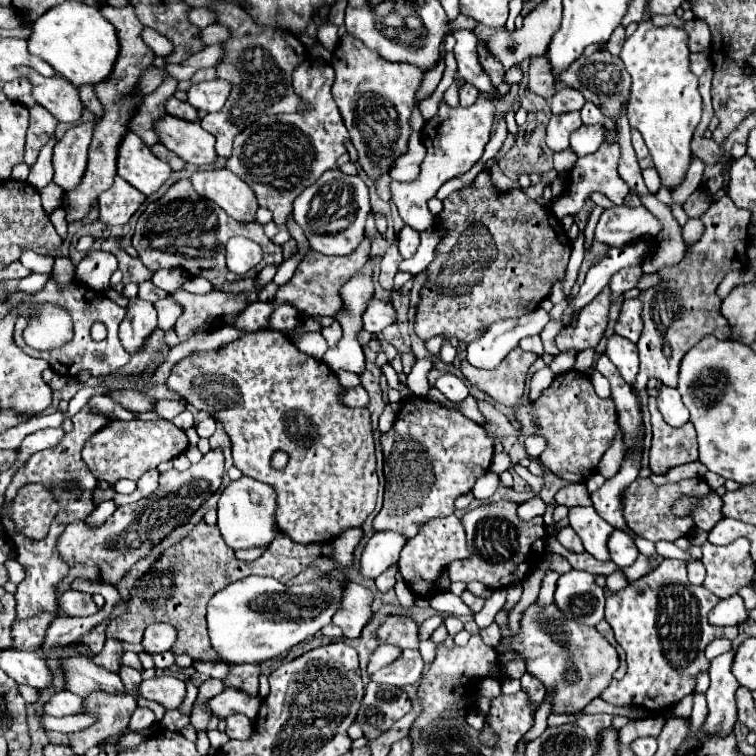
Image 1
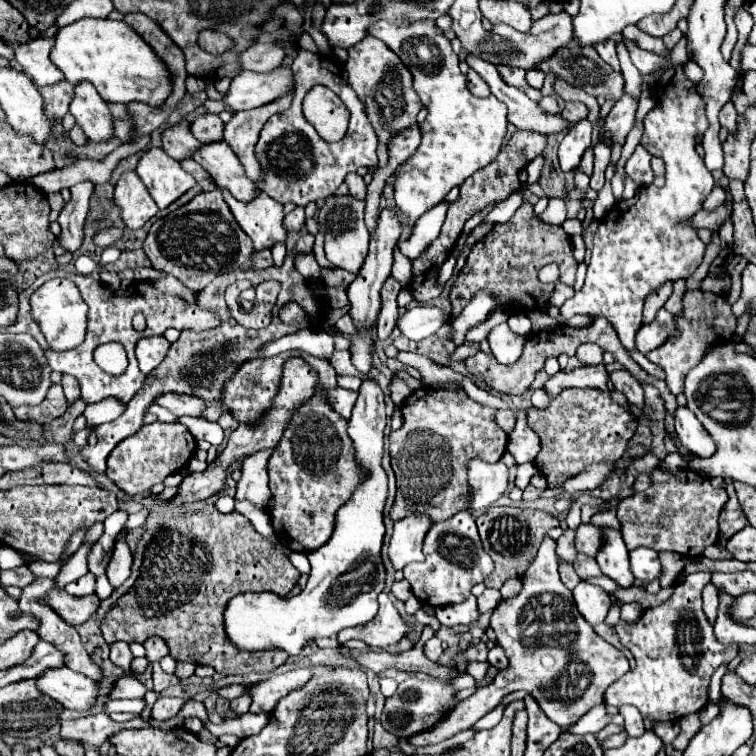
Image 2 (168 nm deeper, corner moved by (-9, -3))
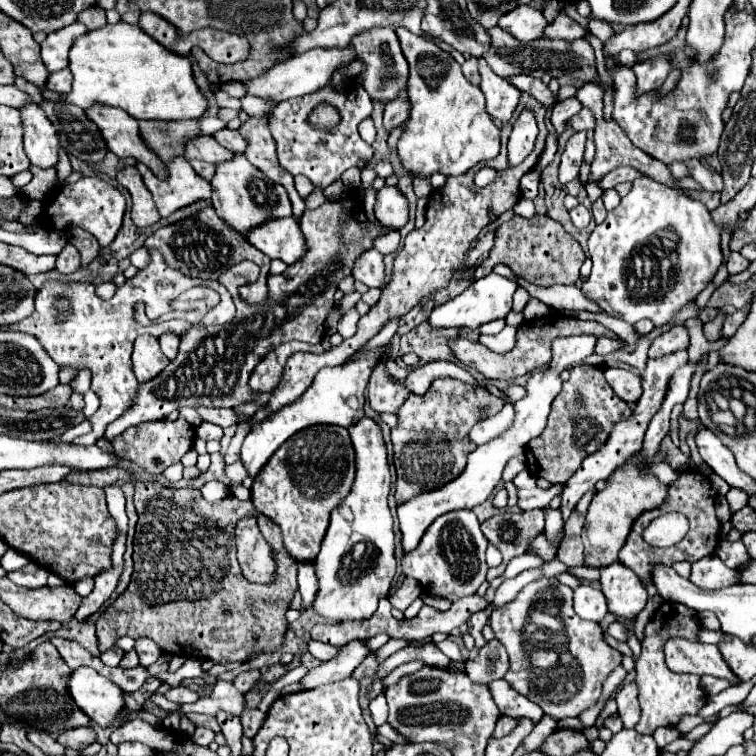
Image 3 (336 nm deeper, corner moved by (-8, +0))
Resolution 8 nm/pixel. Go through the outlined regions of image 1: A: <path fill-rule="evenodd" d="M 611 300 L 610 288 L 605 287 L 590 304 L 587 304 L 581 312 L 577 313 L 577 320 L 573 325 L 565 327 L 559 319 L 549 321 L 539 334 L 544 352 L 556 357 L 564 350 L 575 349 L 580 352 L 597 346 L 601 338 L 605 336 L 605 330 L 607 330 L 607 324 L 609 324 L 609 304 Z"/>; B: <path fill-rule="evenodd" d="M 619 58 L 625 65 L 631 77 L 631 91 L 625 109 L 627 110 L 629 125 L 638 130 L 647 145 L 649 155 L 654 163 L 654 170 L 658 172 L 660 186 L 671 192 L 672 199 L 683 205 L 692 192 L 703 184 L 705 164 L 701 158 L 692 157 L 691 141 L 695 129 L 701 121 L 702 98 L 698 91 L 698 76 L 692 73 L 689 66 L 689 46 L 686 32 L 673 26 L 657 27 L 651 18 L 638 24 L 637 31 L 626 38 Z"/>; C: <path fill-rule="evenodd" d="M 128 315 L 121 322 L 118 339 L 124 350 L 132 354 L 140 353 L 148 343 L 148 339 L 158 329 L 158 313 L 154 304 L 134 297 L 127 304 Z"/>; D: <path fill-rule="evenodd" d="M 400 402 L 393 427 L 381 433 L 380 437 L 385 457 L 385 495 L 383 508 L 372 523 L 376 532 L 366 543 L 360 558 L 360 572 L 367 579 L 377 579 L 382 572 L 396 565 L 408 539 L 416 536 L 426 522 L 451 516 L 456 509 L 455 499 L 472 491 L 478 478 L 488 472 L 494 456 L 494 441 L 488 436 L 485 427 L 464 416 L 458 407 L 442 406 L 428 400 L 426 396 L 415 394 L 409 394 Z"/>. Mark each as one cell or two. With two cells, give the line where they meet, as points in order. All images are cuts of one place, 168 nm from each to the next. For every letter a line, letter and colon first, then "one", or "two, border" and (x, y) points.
A: two, border (566, 327), (554, 338), (554, 343), (561, 350)
B: two, border (692, 157), (683, 180), (671, 193)
C: one
D: two, border (376, 531), (385, 529), (399, 530), (408, 538)

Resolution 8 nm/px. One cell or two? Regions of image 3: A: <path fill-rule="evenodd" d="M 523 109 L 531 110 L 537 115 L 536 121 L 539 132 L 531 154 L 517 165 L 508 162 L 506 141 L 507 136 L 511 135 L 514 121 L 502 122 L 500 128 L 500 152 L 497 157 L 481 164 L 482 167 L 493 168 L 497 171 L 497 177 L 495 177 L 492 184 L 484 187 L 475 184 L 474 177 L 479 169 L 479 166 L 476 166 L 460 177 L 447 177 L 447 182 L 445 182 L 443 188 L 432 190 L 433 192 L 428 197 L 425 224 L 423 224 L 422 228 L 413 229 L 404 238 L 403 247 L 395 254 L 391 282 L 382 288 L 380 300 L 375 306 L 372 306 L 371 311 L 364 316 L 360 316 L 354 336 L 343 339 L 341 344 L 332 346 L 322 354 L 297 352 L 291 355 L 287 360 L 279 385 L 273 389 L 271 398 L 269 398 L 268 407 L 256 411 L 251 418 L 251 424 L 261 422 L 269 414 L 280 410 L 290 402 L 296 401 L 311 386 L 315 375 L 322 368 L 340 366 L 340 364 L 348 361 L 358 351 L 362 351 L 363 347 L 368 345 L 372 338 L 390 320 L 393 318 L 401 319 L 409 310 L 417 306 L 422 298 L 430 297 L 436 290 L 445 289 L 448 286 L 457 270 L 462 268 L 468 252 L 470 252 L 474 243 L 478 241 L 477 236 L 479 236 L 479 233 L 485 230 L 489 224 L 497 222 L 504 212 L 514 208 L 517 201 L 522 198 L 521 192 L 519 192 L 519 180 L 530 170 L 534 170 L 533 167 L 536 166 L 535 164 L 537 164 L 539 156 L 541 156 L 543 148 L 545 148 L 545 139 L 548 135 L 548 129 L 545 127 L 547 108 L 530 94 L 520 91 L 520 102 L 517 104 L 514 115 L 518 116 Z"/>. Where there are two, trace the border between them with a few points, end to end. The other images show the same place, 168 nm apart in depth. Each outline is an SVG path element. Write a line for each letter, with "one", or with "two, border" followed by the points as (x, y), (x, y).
A: one

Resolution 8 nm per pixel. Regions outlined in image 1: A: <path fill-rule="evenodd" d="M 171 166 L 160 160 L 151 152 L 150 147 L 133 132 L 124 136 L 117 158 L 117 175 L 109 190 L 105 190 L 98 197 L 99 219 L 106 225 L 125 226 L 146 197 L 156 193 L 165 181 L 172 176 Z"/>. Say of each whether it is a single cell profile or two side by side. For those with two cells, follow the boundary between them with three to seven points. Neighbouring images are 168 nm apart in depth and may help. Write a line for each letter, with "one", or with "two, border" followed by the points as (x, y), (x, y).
A: two, border (117, 175), (126, 179), (145, 197)

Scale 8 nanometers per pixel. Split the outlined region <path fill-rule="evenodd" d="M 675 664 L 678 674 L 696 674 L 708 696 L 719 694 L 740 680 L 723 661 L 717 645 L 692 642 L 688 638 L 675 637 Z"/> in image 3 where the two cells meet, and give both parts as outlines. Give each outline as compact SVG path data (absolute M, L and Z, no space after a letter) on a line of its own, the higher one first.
M675 637L675 664L678 674L696 674L699 677L710 675L727 678L734 685L740 680L723 661L717 645L692 642L688 638Z
M710 675L700 677L700 684L708 696L719 694L719 692L723 692L723 690L734 685L734 683L727 680L727 678L719 678Z

